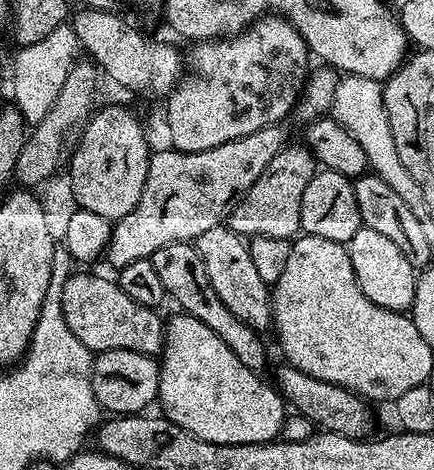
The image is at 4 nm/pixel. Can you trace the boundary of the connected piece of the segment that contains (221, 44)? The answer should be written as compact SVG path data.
M264 16L258 18L252 26L240 34L233 34L230 38L212 38L209 42L196 42L190 47L191 55L188 53L185 58L186 73L179 79L179 83L170 94L166 95L167 102L167 134L171 137L170 145L177 150L183 150L186 154L193 152L205 152L209 148L217 148L221 144L229 144L229 140L237 140L241 136L249 136L249 132L257 132L266 126L274 126L284 121L283 117L290 115L294 111L296 102L303 91L303 85L308 77L311 64L310 50L304 42L300 33L285 19L278 16Z

